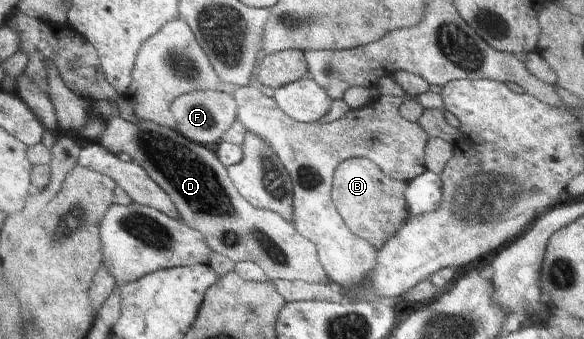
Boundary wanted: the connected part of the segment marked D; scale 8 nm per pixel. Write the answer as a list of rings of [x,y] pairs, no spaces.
[[[122,117],[111,118],[98,143],[111,153],[125,152],[172,199],[181,220],[202,234],[210,250],[238,261],[257,264],[270,281],[328,282],[319,263],[317,248],[282,215],[256,208],[236,188],[227,168],[217,154],[188,140],[175,130],[155,122],[138,119],[135,123]]]

